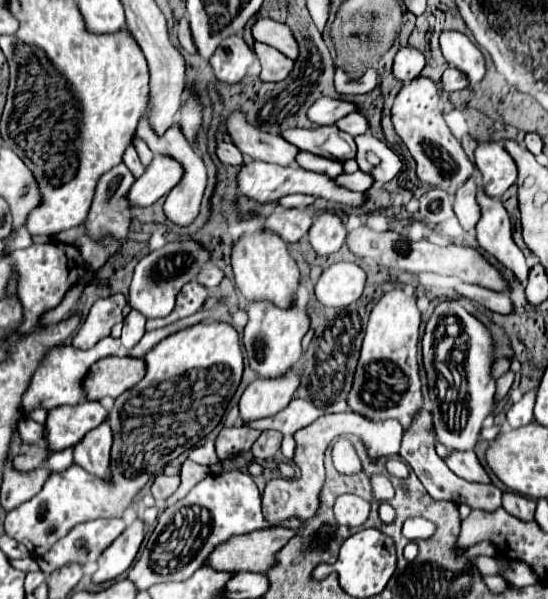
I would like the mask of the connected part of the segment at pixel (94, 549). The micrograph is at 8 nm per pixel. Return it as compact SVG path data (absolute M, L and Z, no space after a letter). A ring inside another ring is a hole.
M118 517L114 519L96 519L90 523L82 523L66 535L66 539L58 541L58 547L50 549L50 555L44 559L36 559L44 573L54 571L54 567L62 567L62 563L88 563L96 561L106 547L126 529L126 523Z

